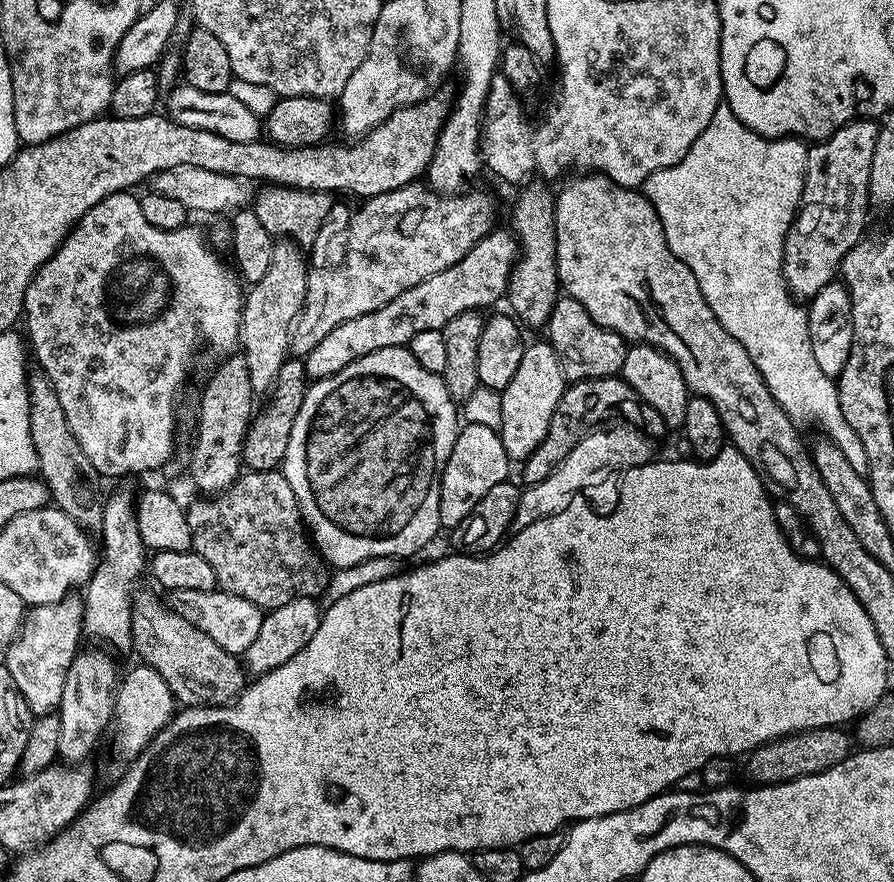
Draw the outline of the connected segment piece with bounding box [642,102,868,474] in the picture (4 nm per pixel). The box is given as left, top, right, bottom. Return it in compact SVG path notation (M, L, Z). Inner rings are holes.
M722 102L714 110L714 118L710 118L706 130L702 130L702 134L698 134L698 138L690 146L688 153L674 166L663 168L654 174L650 174L650 178L644 181L642 185L642 191L644 195L648 197L649 202L654 206L654 210L662 222L662 230L666 234L666 242L670 246L670 250L679 260L686 262L686 266L690 266L694 278L698 278L698 286L702 290L702 294L706 298L710 310L714 310L714 314L718 318L718 322L721 326L743 346L746 350L746 354L750 354L750 358L754 362L758 374L762 374L762 378L766 382L770 394L778 402L778 406L782 406L782 410L790 417L793 424L797 426L803 426L803 424L817 424L817 426L824 431L821 433L823 433L827 439L831 440L832 443L836 444L838 450L842 450L842 454L850 460L850 466L854 466L854 470L858 470L864 474L867 473L868 470L866 454L860 451L860 439L853 436L850 430L850 422L844 420L842 406L838 402L837 381L833 379L833 377L822 374L822 370L818 370L818 362L814 362L814 350L810 350L810 342L808 341L807 311L797 303L792 293L788 291L788 287L784 281L784 275L780 273L782 270L786 234L790 230L792 220L796 216L796 210L799 208L800 199L802 198L808 150L809 145L799 138L769 140L766 136L759 136L758 133L750 131L750 129L729 110L727 103Z

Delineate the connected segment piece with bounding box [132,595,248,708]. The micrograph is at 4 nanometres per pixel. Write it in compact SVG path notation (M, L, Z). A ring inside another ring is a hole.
M135 597L132 606L132 646L143 663L162 674L177 701L189 708L229 704L247 687L248 680L241 661L233 653L222 650L214 638L172 611L163 599Z

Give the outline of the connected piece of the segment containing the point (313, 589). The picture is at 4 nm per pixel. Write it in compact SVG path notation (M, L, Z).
M248 470L225 492L211 498L200 498L204 500L196 500L192 505L189 503L186 508L192 535L191 551L210 562L217 585L222 586L223 591L238 598L246 598L246 602L254 602L265 610L286 606L299 596L320 598L326 592L330 579L329 569L306 531L298 502L295 498L284 500L284 496L287 497L289 493L290 482L286 482L284 475L272 474L266 478L265 473Z

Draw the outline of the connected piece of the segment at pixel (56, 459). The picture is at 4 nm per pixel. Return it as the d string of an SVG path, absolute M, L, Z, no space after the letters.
M39 370L28 374L28 405L30 406L30 434L36 451L36 467L39 479L48 485L50 500L60 508L78 527L89 534L99 533L102 526L105 497L100 496L98 474L94 466L90 466L90 458L82 454L82 446L78 446L78 438L70 430L66 422L66 414L62 410L62 402L58 402L58 394L48 381L48 375Z

